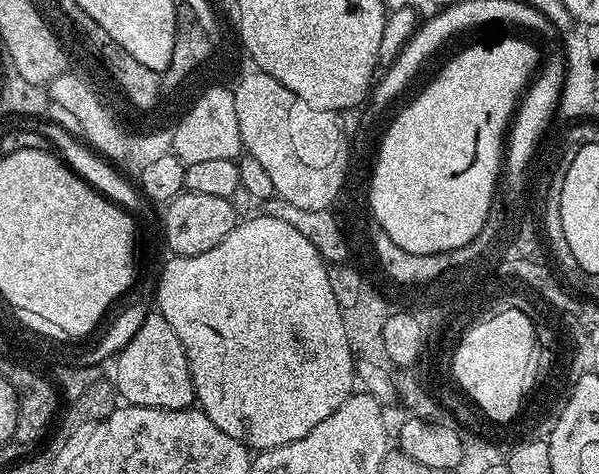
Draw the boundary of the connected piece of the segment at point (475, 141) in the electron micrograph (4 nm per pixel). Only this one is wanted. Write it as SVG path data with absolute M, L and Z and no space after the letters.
M516 37L515 39L500 39L497 43L484 43L481 47L468 47L460 51L440 71L440 76L413 101L409 107L404 107L396 115L396 120L387 124L392 135L388 135L388 143L384 143L384 155L380 158L378 181L374 184L374 214L382 225L382 235L385 240L398 245L406 253L430 254L432 251L452 251L456 243L464 243L468 235L478 237L484 220L484 207L488 207L492 186L498 183L498 176L502 171L502 161L498 157L500 147L500 127L508 115L508 107L512 107L512 99L516 99L516 91L521 91L524 83L524 75L530 74L532 68L532 51L537 44L524 47L527 38Z

